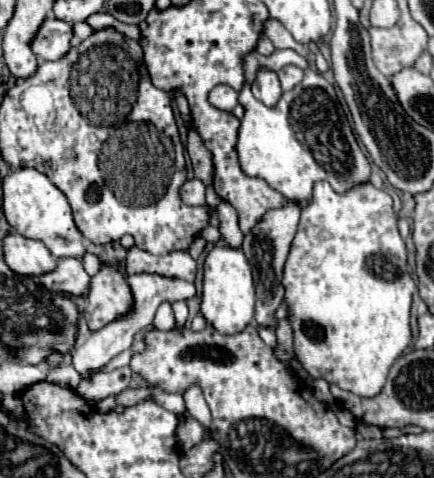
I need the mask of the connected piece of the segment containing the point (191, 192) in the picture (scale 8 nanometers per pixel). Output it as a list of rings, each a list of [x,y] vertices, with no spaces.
[[[192,178],[192,180],[184,182],[180,196],[182,196],[182,202],[188,204],[188,206],[204,206],[206,204],[204,192],[206,192],[204,184],[198,178]]]

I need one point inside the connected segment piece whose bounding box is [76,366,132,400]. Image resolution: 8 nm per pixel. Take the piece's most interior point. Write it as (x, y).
(102, 385)

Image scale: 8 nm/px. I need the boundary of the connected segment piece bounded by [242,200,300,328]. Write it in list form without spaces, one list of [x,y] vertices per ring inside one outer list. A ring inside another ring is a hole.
[[[286,202],[284,208],[270,210],[258,222],[252,232],[244,238],[242,250],[252,266],[252,276],[254,276],[254,286],[256,286],[256,322],[258,326],[264,328],[276,328],[278,320],[274,318],[274,312],[284,300],[284,288],[282,288],[282,268],[286,262],[286,256],[290,252],[290,244],[294,240],[294,232],[298,230],[298,220],[300,220],[300,208],[296,202]]]

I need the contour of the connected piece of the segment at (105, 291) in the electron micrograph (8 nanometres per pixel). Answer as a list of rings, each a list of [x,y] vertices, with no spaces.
[[[104,264],[104,268],[92,276],[88,306],[84,310],[84,318],[90,330],[98,330],[118,316],[126,314],[132,306],[132,294],[126,284],[126,276],[116,270],[112,264]]]

